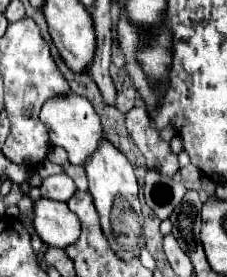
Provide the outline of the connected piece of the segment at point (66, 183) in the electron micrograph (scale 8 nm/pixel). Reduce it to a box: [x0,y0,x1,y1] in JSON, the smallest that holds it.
[39,174,75,202]

